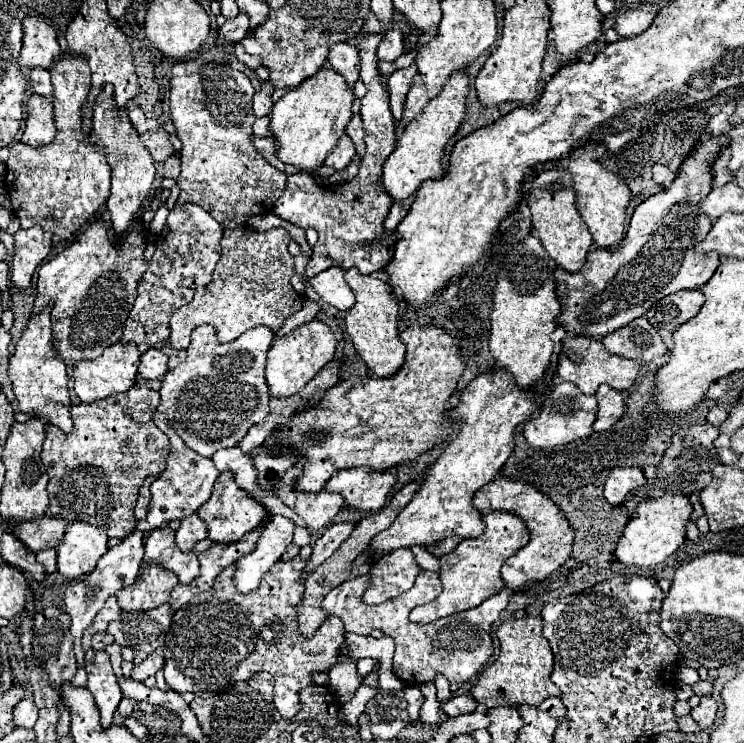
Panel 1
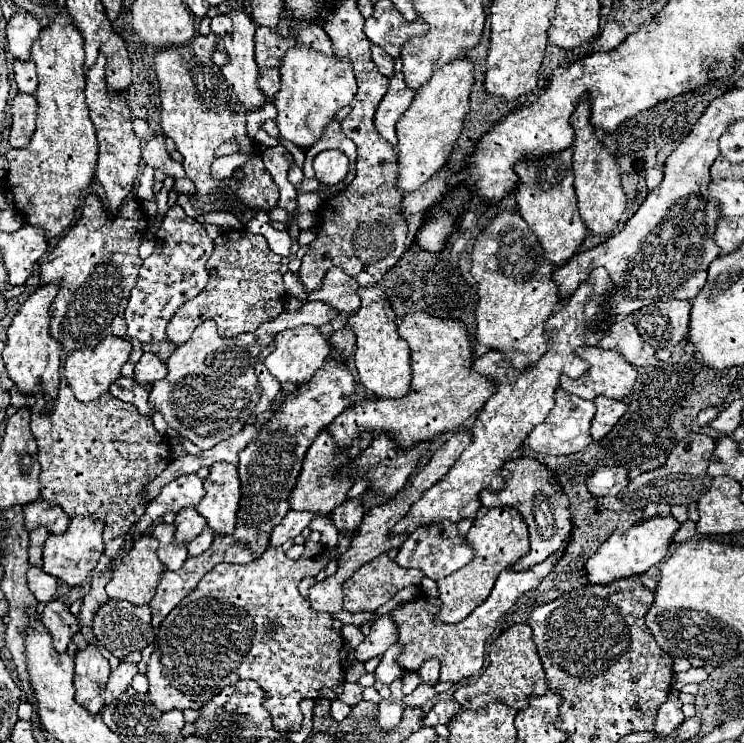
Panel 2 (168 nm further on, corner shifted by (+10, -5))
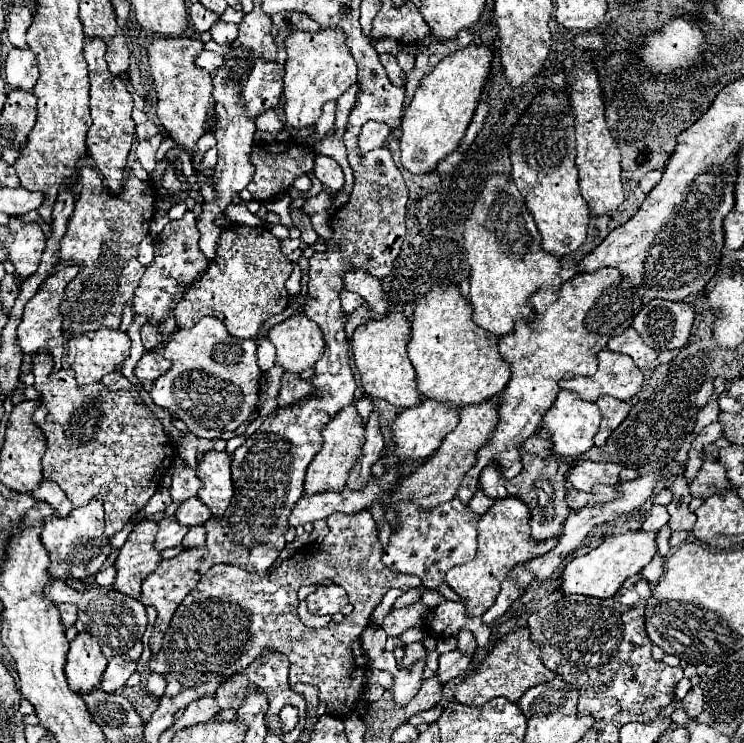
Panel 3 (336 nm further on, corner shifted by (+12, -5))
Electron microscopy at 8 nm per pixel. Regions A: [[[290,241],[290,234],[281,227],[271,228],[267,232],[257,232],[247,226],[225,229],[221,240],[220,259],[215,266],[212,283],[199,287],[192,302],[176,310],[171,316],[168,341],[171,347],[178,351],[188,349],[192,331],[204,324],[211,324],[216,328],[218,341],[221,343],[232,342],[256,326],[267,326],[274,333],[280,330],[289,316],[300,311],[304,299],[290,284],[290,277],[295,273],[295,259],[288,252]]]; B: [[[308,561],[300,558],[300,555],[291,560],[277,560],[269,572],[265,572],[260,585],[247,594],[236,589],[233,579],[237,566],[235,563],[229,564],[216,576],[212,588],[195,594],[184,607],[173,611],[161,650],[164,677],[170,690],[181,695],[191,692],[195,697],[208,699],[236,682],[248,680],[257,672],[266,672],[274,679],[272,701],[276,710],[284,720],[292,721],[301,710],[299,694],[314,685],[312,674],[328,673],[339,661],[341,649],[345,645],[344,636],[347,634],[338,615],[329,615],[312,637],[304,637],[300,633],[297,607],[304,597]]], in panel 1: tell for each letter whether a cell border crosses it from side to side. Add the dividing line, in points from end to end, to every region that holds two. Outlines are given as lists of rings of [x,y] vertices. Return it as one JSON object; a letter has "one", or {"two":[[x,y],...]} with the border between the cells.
{"A":"one","B":"one"}

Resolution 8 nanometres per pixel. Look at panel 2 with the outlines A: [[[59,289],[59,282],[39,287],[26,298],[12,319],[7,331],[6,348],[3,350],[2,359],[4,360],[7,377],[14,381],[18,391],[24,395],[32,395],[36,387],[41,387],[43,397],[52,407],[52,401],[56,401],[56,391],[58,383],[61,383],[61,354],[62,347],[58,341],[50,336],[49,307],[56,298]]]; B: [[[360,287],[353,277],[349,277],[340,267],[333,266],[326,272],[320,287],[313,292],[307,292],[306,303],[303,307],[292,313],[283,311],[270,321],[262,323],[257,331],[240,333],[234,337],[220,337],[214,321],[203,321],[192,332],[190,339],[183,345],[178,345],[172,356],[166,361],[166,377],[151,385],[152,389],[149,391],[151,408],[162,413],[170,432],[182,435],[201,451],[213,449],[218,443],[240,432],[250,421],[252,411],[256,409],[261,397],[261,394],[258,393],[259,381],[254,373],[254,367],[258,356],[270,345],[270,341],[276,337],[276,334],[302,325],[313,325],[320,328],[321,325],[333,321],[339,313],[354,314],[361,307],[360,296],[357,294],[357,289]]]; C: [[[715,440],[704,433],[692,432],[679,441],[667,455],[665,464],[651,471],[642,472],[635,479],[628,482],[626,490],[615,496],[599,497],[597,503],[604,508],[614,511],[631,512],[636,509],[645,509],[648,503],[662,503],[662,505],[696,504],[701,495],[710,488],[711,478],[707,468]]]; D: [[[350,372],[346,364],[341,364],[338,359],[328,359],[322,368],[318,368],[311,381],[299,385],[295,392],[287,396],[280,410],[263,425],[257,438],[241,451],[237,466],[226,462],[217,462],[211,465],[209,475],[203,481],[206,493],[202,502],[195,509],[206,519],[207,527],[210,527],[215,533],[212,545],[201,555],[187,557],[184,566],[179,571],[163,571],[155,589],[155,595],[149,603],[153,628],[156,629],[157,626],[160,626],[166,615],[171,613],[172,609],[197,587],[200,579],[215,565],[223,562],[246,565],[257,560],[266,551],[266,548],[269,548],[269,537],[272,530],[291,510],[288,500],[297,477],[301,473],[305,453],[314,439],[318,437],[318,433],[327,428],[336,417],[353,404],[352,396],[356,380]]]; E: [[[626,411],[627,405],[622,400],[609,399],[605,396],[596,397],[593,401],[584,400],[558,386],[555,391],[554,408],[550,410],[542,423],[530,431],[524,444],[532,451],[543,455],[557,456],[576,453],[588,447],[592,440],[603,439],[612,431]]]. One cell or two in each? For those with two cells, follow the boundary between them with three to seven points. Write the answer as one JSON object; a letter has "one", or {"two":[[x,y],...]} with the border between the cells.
{"A":"one","B":{"two":[[306,303],[310,300],[321,300],[339,312]]},"C":"one","D":{"two":[[237,466],[236,472],[241,484],[237,522],[231,534],[215,535]]},"E":{"two":[[593,401],[595,412],[589,428],[590,436],[593,439]]}}

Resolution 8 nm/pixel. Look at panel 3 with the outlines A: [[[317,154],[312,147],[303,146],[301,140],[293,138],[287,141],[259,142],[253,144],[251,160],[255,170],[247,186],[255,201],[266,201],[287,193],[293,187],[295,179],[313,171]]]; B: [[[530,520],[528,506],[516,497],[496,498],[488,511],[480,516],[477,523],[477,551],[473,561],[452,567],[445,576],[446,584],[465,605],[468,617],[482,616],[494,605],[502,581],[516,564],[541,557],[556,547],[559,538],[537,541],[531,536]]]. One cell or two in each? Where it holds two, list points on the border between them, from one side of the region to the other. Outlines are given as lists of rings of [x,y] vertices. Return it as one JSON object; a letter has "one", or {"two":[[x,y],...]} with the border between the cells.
{"A":"one","B":"one"}

